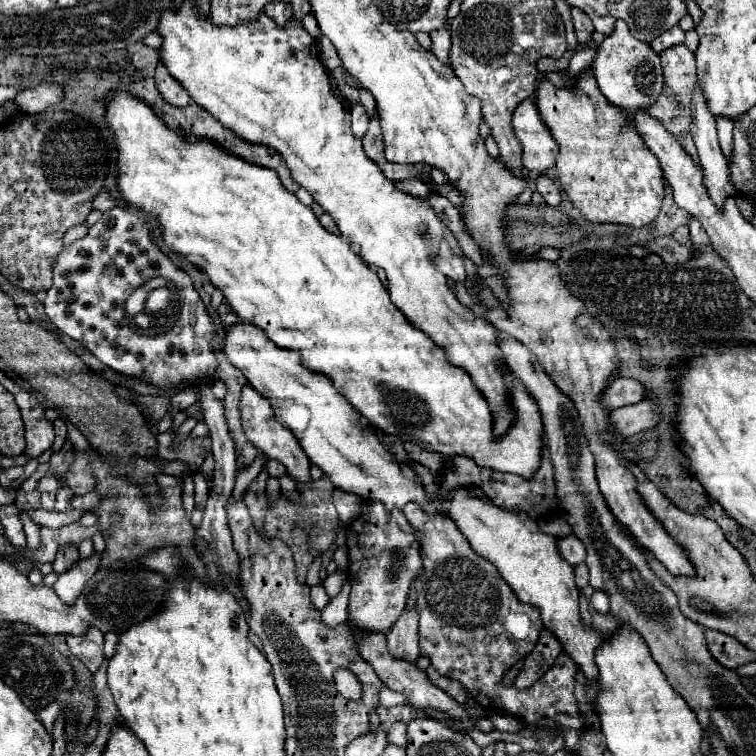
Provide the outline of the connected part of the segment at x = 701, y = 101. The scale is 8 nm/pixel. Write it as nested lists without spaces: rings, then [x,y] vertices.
[[[697,86],[693,96],[693,122],[691,122],[691,136],[699,152],[699,164],[703,168],[703,184],[707,188],[707,194],[711,202],[723,210],[727,198],[735,198],[737,190],[731,182],[729,164],[719,148],[717,140],[717,128],[715,118],[709,116],[709,110],[705,106],[705,96],[701,94],[701,88]]]

